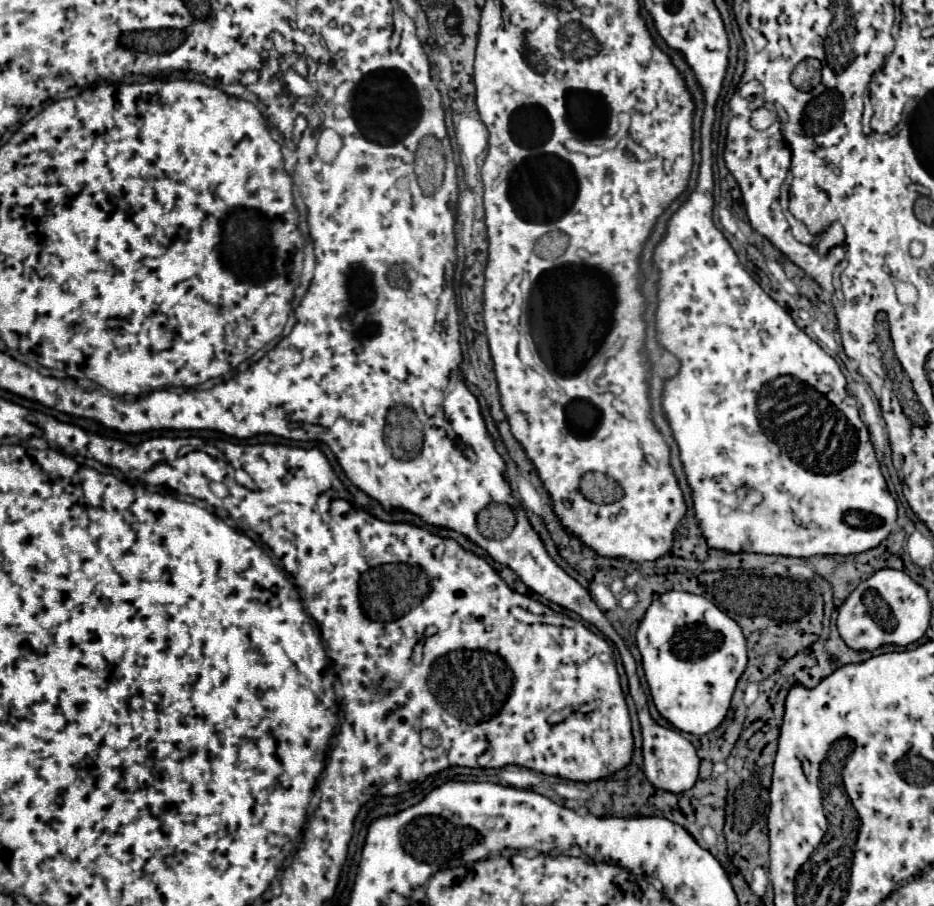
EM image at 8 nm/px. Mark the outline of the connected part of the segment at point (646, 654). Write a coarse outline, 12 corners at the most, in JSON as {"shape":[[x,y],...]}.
{"shape":[[703,596],[651,602],[635,638],[659,714],[725,720],[747,668],[739,624]]}

